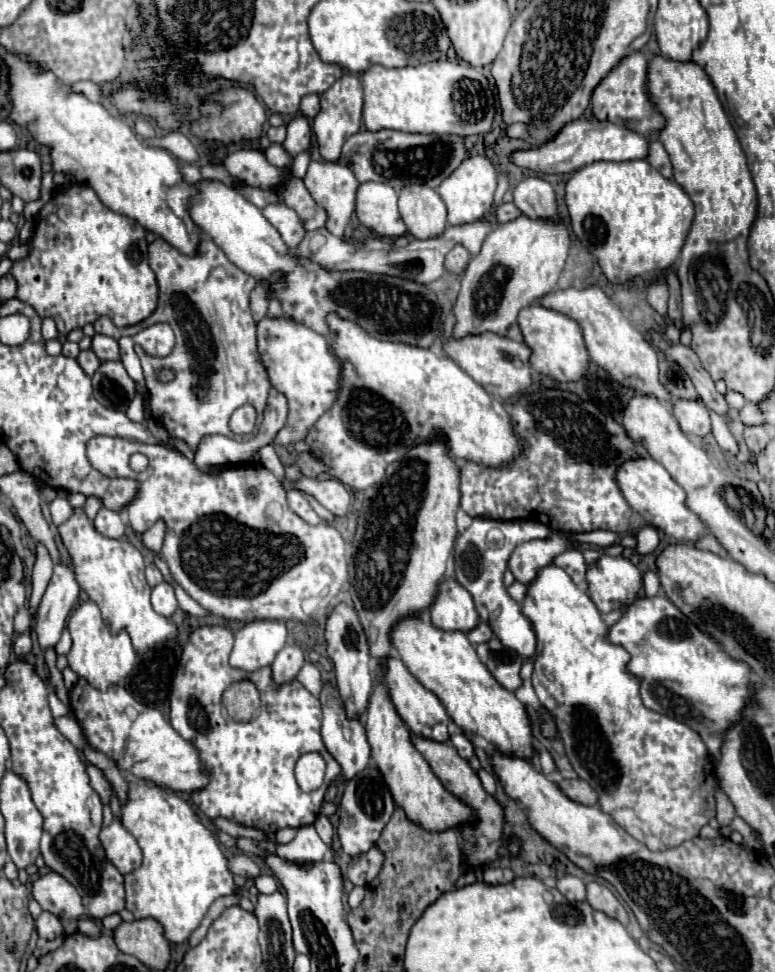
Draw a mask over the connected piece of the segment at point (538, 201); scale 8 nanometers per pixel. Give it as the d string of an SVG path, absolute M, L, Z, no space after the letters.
M528 176L514 188L514 204L530 218L552 218L556 216L556 198L552 186L538 178Z

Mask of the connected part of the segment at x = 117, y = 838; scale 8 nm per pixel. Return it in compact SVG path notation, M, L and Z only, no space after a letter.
M118 820L100 830L100 842L104 846L106 858L120 874L128 874L142 864L142 850L136 838Z

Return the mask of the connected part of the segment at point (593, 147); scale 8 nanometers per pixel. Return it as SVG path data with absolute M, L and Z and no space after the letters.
M580 118L560 128L560 132L552 140L548 140L548 144L540 144L536 148L526 148L526 150L514 150L510 158L516 166L534 170L536 174L564 174L564 172L576 172L578 168L598 160L624 162L624 160L646 158L648 142L650 142L648 138L642 138L636 132L626 130L624 126Z

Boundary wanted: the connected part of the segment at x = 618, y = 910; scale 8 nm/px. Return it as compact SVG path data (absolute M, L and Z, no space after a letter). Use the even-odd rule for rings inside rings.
M590 882L586 884L588 888L588 904L600 912L604 912L606 916L612 916L614 920L620 920L624 926L628 924L628 914L622 908L622 904L616 900L616 896L602 884L598 882Z

